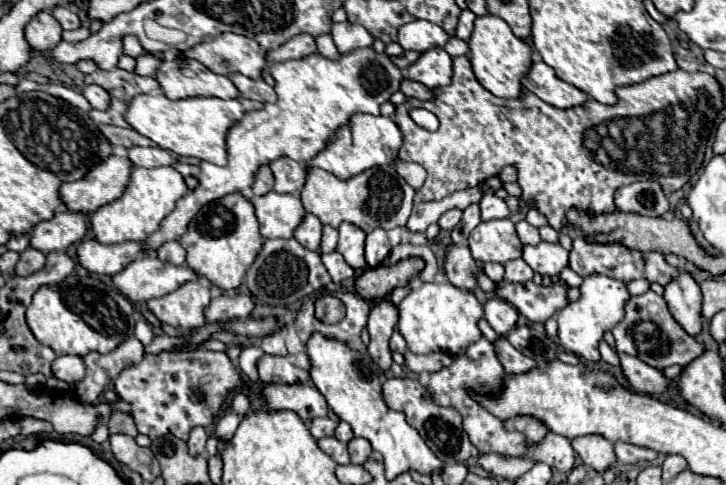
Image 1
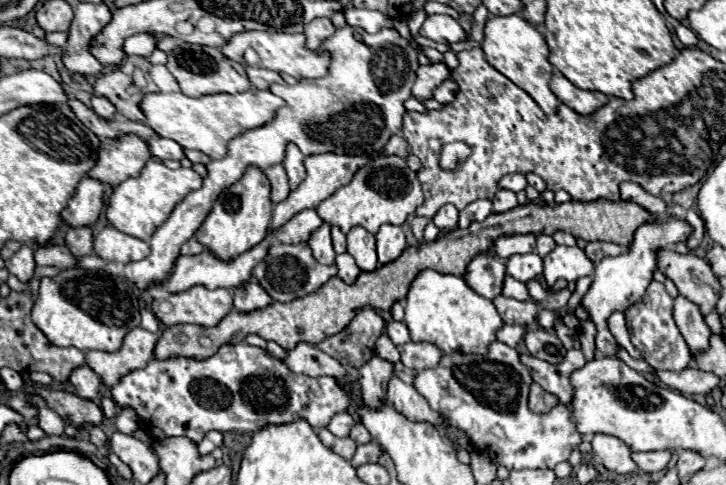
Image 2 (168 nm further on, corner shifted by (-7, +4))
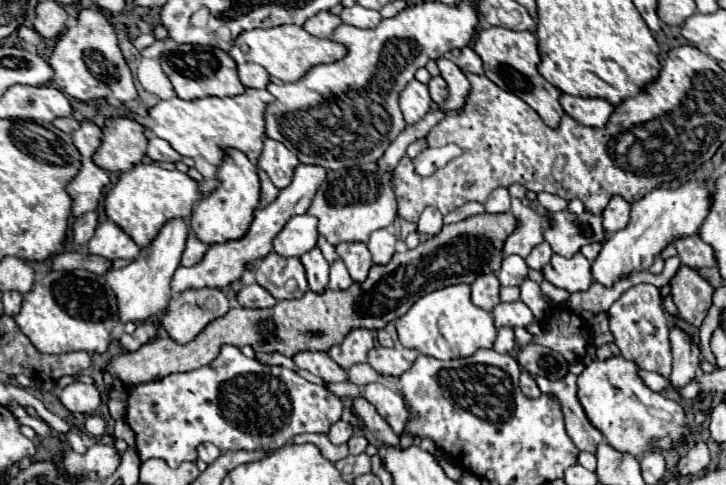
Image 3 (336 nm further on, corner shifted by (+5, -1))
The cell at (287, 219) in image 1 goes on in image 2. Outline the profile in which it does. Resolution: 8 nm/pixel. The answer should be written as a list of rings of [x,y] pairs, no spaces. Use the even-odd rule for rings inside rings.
[[[304,209],[296,213],[288,223],[284,223],[284,227],[272,229],[272,235],[280,243],[302,243],[302,241],[308,241],[310,233],[320,225],[322,225],[322,219],[318,217],[318,213],[314,209]]]

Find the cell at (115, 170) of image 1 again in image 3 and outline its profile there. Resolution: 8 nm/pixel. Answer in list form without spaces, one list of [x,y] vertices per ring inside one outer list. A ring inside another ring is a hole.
[[[112,116],[102,128],[102,144],[94,156],[96,164],[108,172],[124,172],[146,154],[146,128],[128,116]]]

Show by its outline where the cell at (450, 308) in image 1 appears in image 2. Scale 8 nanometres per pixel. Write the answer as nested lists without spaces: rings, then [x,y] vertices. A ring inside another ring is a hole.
[[[426,269],[412,281],[404,323],[412,341],[428,341],[442,353],[484,353],[496,341],[496,331],[504,325],[492,301],[474,293],[462,277],[440,275],[432,269]]]

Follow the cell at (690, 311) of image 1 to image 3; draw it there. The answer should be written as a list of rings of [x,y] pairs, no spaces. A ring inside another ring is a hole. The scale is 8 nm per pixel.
[[[678,326],[670,328],[670,342],[672,342],[672,354],[674,354],[670,384],[674,388],[684,388],[688,382],[694,380],[702,354],[698,346],[692,342],[692,338]]]

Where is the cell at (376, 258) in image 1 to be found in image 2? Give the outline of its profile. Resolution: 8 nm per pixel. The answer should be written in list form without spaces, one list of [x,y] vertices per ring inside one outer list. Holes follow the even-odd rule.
[[[382,225],[380,231],[376,233],[376,245],[378,245],[378,261],[386,265],[402,255],[402,251],[406,249],[406,239],[400,227]]]

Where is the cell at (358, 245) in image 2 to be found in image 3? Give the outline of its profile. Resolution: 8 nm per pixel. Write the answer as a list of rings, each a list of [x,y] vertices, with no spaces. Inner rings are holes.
[[[344,242],[344,244],[338,244],[336,250],[338,250],[342,262],[346,264],[352,280],[354,282],[364,282],[364,278],[368,276],[368,270],[374,264],[366,244],[362,244],[362,242]]]

